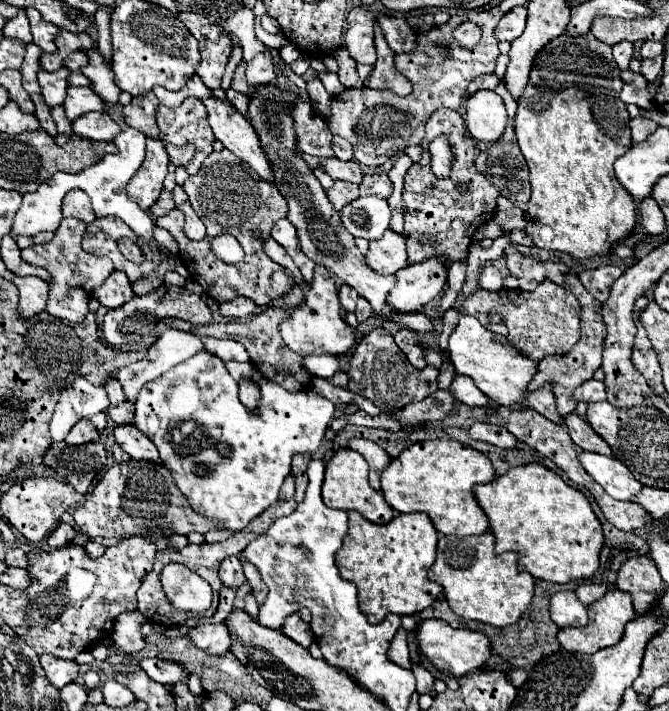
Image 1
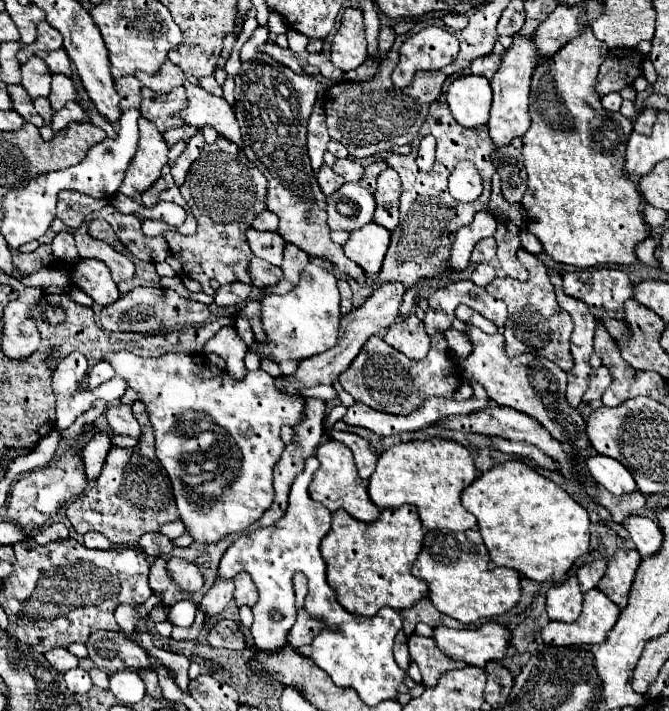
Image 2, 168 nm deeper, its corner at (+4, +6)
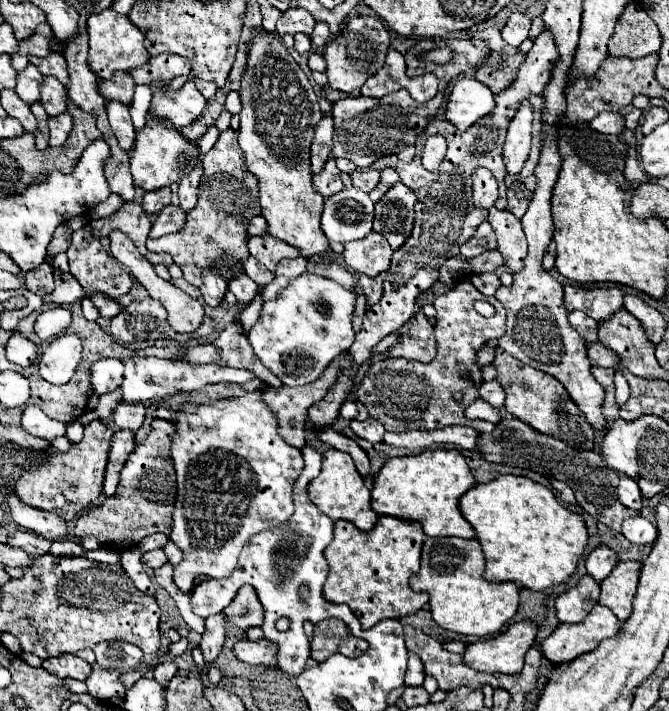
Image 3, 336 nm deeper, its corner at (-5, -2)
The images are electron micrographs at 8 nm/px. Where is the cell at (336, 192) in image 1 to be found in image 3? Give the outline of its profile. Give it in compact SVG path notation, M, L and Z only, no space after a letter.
M332 156L328 158L322 172L312 178L312 184L324 198L328 198L328 196L332 196L344 188L342 180L340 180L340 170L336 168L336 158L332 158Z

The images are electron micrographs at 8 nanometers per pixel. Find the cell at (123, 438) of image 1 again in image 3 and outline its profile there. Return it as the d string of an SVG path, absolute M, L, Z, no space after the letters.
M118 404L114 410L114 424L124 430L138 430L144 422L144 414L146 414L146 406L144 404Z

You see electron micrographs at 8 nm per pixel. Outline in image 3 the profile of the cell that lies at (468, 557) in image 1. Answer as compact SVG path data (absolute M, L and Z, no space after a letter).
M426 538L424 540L424 546L422 546L422 560L420 560L420 570L416 574L416 578L410 578L410 588L412 590L418 590L418 592L426 592L430 596L430 614L432 614L432 620L444 628L444 630L450 630L450 632L458 632L458 634L464 634L464 636L480 636L480 638L486 638L486 636L492 636L496 634L518 610L518 586L512 584L512 582L486 582L482 578L484 574L484 554L482 554L482 548L480 548L480 542L474 538L474 540L464 540L464 538Z

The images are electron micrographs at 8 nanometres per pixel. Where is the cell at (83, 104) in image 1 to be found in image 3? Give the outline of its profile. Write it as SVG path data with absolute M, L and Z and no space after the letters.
M44 76L40 86L40 102L48 116L66 112L66 88L54 76Z

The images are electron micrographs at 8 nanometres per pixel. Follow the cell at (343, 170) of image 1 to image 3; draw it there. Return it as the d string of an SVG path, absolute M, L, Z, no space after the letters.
M354 170L354 172L350 172L350 178L356 188L370 192L380 182L380 172L378 170Z

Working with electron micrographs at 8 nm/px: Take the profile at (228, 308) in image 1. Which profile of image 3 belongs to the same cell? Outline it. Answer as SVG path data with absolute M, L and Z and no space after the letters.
M244 272L236 274L236 278L232 278L228 282L228 290L238 298L238 304L248 304L256 294L258 294L258 286L252 278L248 278Z

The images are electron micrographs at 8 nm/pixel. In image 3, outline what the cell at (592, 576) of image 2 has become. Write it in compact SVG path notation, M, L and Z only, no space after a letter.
M598 546L586 556L588 574L592 574L596 582L602 582L610 574L610 570L614 570L616 564L618 564L616 552L608 546Z

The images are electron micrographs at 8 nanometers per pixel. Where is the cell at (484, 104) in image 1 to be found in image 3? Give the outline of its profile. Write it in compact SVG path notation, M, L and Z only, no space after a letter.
M458 78L452 84L444 118L458 130L470 128L478 118L490 114L494 108L494 94L476 78Z

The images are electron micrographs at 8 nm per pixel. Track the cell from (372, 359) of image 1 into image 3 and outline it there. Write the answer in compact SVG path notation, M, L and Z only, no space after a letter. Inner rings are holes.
M458 282L448 294L442 294L434 300L436 306L436 340L438 340L438 356L424 364L404 358L386 358L378 356L370 370L366 372L362 384L356 390L356 396L368 408L370 416L380 420L386 430L406 432L406 430L436 430L448 424L466 424L476 428L478 432L490 432L494 428L486 428L486 422L466 420L464 410L470 402L480 398L482 366L478 364L478 350L490 340L500 338L506 332L506 310L492 296L486 298L470 282ZM488 300L496 308L496 316L484 318L476 312L474 302ZM458 390L464 394L462 402L452 398L452 392Z

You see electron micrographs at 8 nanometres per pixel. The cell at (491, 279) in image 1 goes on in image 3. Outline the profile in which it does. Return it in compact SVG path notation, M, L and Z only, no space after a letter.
M484 272L484 274L474 274L472 284L484 294L484 296L494 296L496 290L500 288L500 278L496 272Z

